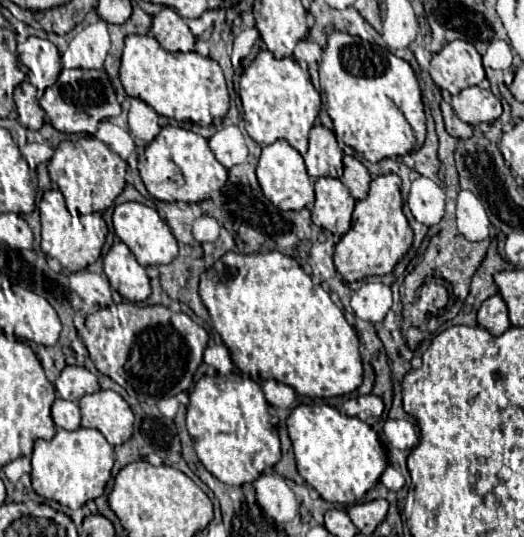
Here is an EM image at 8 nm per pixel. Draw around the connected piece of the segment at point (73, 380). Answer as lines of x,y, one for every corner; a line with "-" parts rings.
78,365
66,367
56,381
56,391
66,401
78,401
80,397
96,393
98,389
100,389
100,385
98,385
96,375

